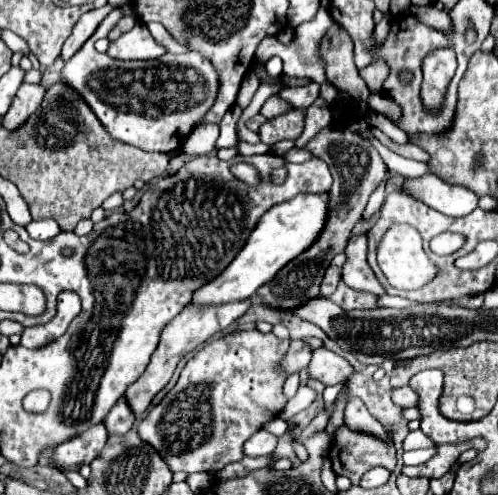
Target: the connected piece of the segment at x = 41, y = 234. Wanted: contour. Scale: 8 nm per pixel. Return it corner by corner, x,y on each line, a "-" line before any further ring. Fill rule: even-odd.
39,219
39,221
31,221
31,223
27,225
27,231
29,231
29,235
31,235
33,239
41,239
41,241
51,239
51,237
55,237
57,233
61,233
59,225
57,225
53,219

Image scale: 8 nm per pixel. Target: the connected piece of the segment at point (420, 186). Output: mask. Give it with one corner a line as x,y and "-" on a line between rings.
425,175
419,179
407,179
405,189
409,193
417,193
421,201
425,201
435,211
447,217
465,217
473,209
477,209
477,195
465,185
449,185
437,175

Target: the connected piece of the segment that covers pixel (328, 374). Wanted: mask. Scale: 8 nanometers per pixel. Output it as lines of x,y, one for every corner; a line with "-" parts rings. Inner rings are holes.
321,347
313,351
313,359
309,363
309,377
315,377
323,381
325,385
335,385
343,379
349,379
353,375
353,367
347,359
339,357
337,353

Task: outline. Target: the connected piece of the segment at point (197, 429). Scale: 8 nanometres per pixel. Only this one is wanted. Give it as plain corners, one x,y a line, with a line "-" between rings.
257,329
233,331
195,353
175,387
139,423
139,435
153,445
173,473
219,471
243,459
243,443
287,405
281,359
289,341

